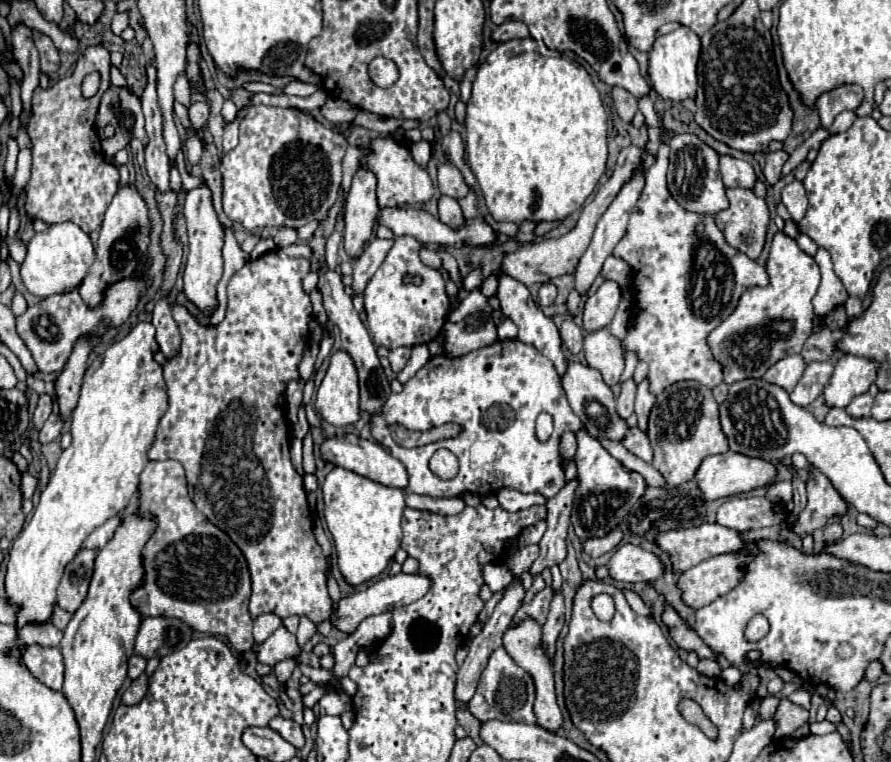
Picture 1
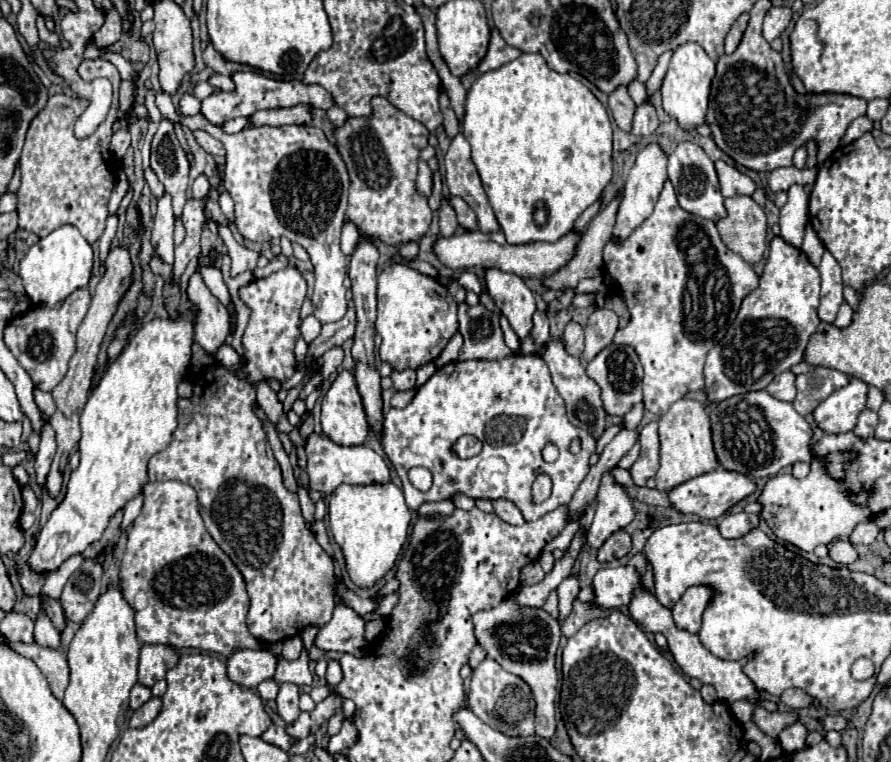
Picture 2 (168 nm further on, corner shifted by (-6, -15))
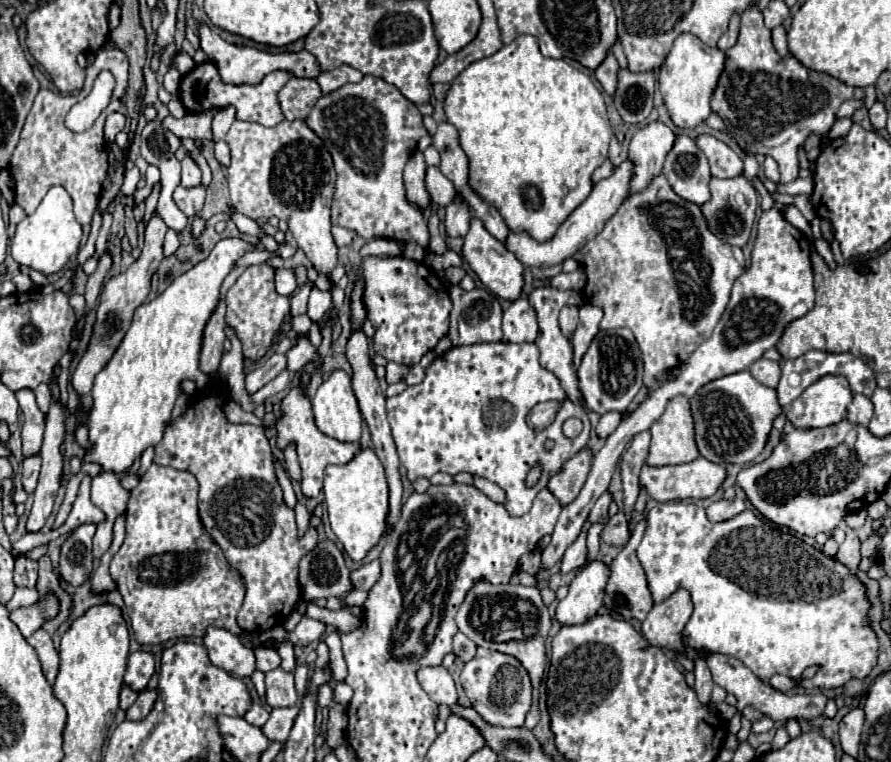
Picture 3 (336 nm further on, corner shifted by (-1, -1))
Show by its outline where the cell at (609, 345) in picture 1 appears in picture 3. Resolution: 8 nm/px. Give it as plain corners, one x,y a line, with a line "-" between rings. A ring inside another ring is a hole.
627,328
599,330
599,334
593,338
589,350
583,356
577,376
579,392
583,394
583,402
589,410
597,414
627,410
631,400
643,386
643,360
633,332

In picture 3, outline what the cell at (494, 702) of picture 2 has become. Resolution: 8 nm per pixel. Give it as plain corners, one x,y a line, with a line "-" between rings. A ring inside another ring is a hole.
477,648
473,660
463,666
461,684
471,706
493,726
515,728
523,726
525,716
531,708
531,680
523,664
509,654
501,654
497,650

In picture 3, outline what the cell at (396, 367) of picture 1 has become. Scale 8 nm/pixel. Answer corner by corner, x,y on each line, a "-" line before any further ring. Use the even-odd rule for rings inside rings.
389,362
387,364
387,384
395,384
395,382
401,382
405,376
407,376
407,366
401,366
401,364
395,364
395,362

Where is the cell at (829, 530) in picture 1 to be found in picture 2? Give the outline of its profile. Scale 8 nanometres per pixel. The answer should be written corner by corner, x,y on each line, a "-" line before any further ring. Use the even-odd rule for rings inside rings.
836,540
828,548
830,548
830,558
838,564
850,564
856,560
856,550
850,544
850,540

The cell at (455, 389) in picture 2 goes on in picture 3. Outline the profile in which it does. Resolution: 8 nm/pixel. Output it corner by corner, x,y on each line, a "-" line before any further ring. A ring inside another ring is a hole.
509,342
455,346
447,350
427,368
421,384
387,398
387,420
409,480
419,476
431,478
435,472
469,472
489,478
505,490
511,516
529,512
533,498
547,486
549,476
559,472
565,460
587,446
591,432
587,412
579,404
573,404
561,388
559,378
539,364
537,346
-
553,398
563,400
555,422
547,430
531,430
525,422
527,412
537,402
-
503,414
509,418
501,420
-
571,416
577,416
585,424
577,438
565,438
561,432
563,422
-
547,438
555,440
555,448
549,452
543,448
-
537,464
541,466
541,478
529,488
525,478

